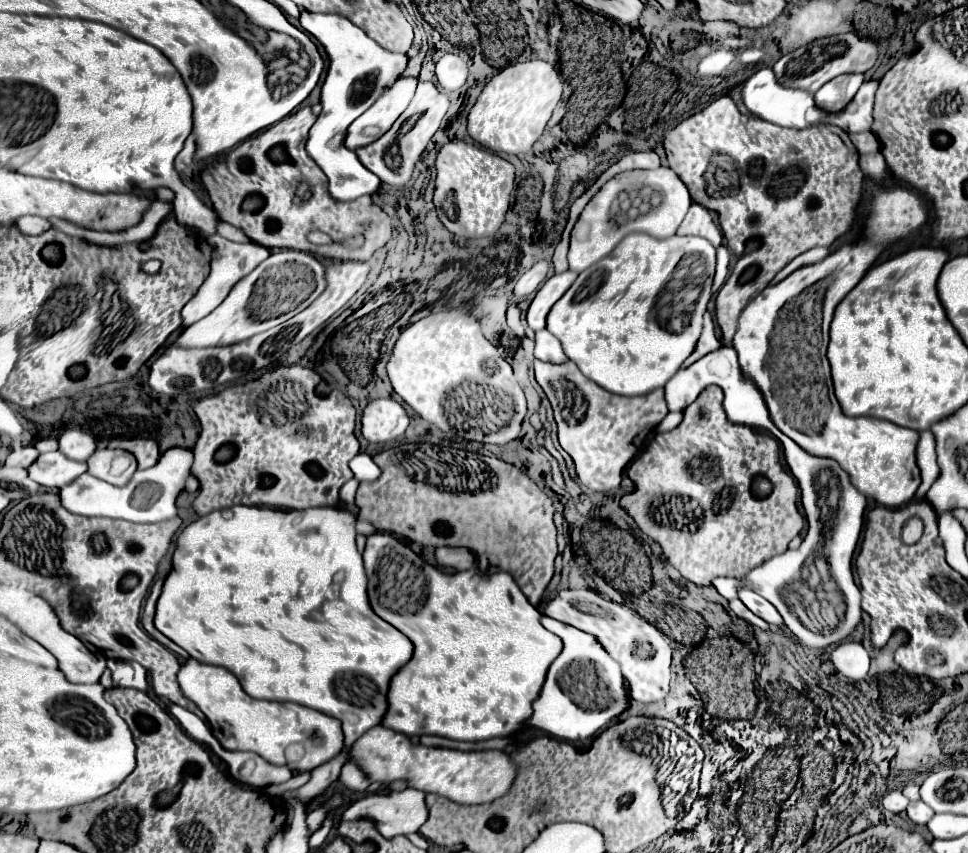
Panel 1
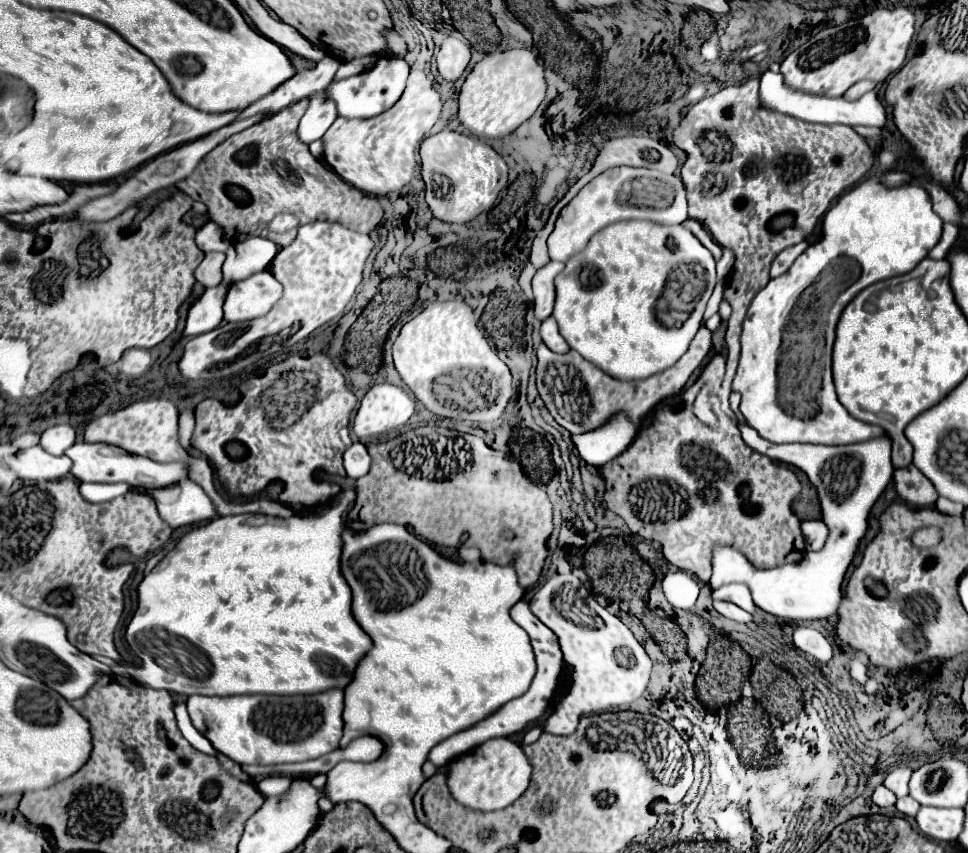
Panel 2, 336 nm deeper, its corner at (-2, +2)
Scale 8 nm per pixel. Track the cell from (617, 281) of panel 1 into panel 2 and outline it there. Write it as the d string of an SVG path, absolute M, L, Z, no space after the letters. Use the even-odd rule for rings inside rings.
M616 221L604 229L600 229L586 245L584 251L572 255L566 261L564 271L554 279L556 285L556 311L552 313L558 321L560 335L566 337L568 345L576 349L584 359L592 361L604 373L624 379L638 381L646 379L654 373L660 373L674 365L682 353L688 349L692 337L702 325L702 315L706 303L694 309L694 313L684 321L682 327L664 327L656 319L656 303L664 289L666 277L672 271L676 257L674 249L670 249L668 239L676 239L668 225L652 223L652 221Z

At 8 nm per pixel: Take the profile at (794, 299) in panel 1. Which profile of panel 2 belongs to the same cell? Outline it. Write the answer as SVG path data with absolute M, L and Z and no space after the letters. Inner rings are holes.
M878 177L846 191L822 219L822 239L812 243L792 263L788 273L770 279L754 297L742 329L742 353L732 391L742 395L740 413L746 423L772 443L824 443L850 445L884 435L876 425L852 417L838 401L832 383L832 343L844 307L866 287L908 273L916 267L942 235L942 219L932 211L930 195L916 183L886 189Z

